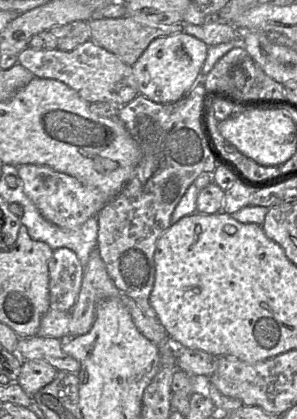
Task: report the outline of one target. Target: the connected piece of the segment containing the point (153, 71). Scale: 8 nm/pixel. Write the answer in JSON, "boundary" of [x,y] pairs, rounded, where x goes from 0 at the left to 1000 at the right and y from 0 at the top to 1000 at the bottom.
{"boundary":[[[620,76],[535,88],[508,98],[468,141],[444,155],[465,220],[502,239],[539,246],[582,246],[620,229],[663,198],[687,200],[677,162],[697,136],[700,107]]]}

